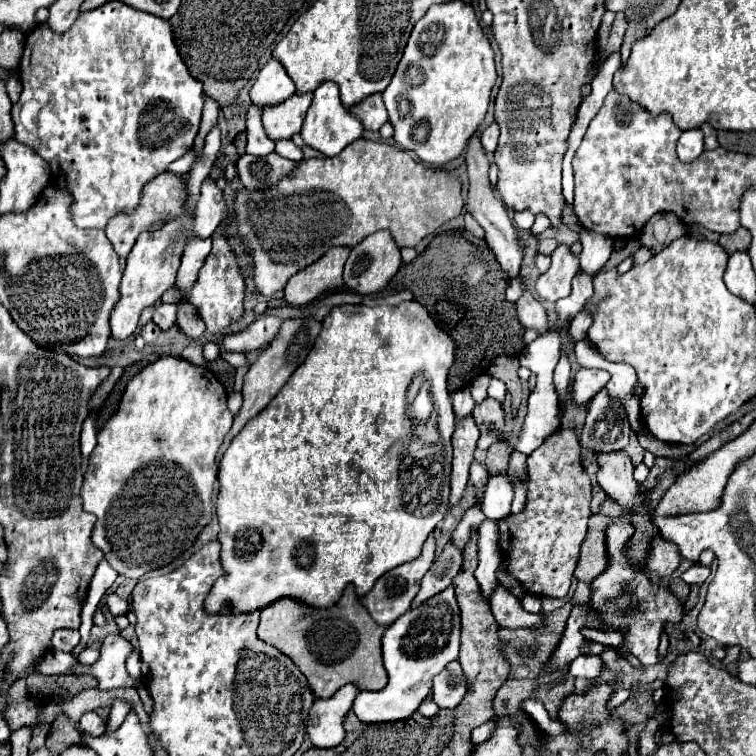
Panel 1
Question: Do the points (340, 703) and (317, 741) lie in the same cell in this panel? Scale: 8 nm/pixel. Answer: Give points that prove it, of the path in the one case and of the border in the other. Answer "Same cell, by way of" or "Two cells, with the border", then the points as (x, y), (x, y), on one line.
Same cell, by way of (325, 721)

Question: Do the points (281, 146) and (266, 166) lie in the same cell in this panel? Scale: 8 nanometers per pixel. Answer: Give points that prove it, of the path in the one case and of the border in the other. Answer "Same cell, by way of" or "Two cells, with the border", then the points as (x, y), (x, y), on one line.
Two cells, with the border (275, 152), (278, 153), (280, 157), (291, 159), (292, 161), (295, 161), (297, 164)

